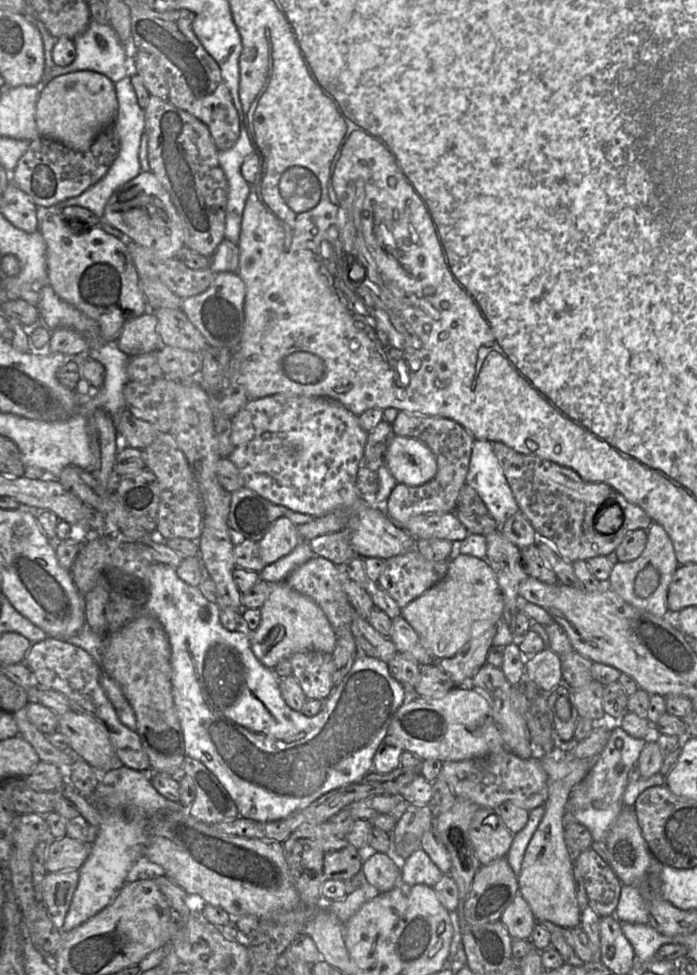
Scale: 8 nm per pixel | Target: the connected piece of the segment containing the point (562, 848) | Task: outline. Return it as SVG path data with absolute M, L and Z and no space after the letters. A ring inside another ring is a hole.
M562 750L557 751L557 754L546 754L540 759L548 777L548 797L543 805L545 813L527 846L518 876L519 894L528 903L537 922L549 921L564 929L580 926L581 911L573 873L575 858L572 858L565 843L563 817L572 790L588 775L595 759L565 756Z

